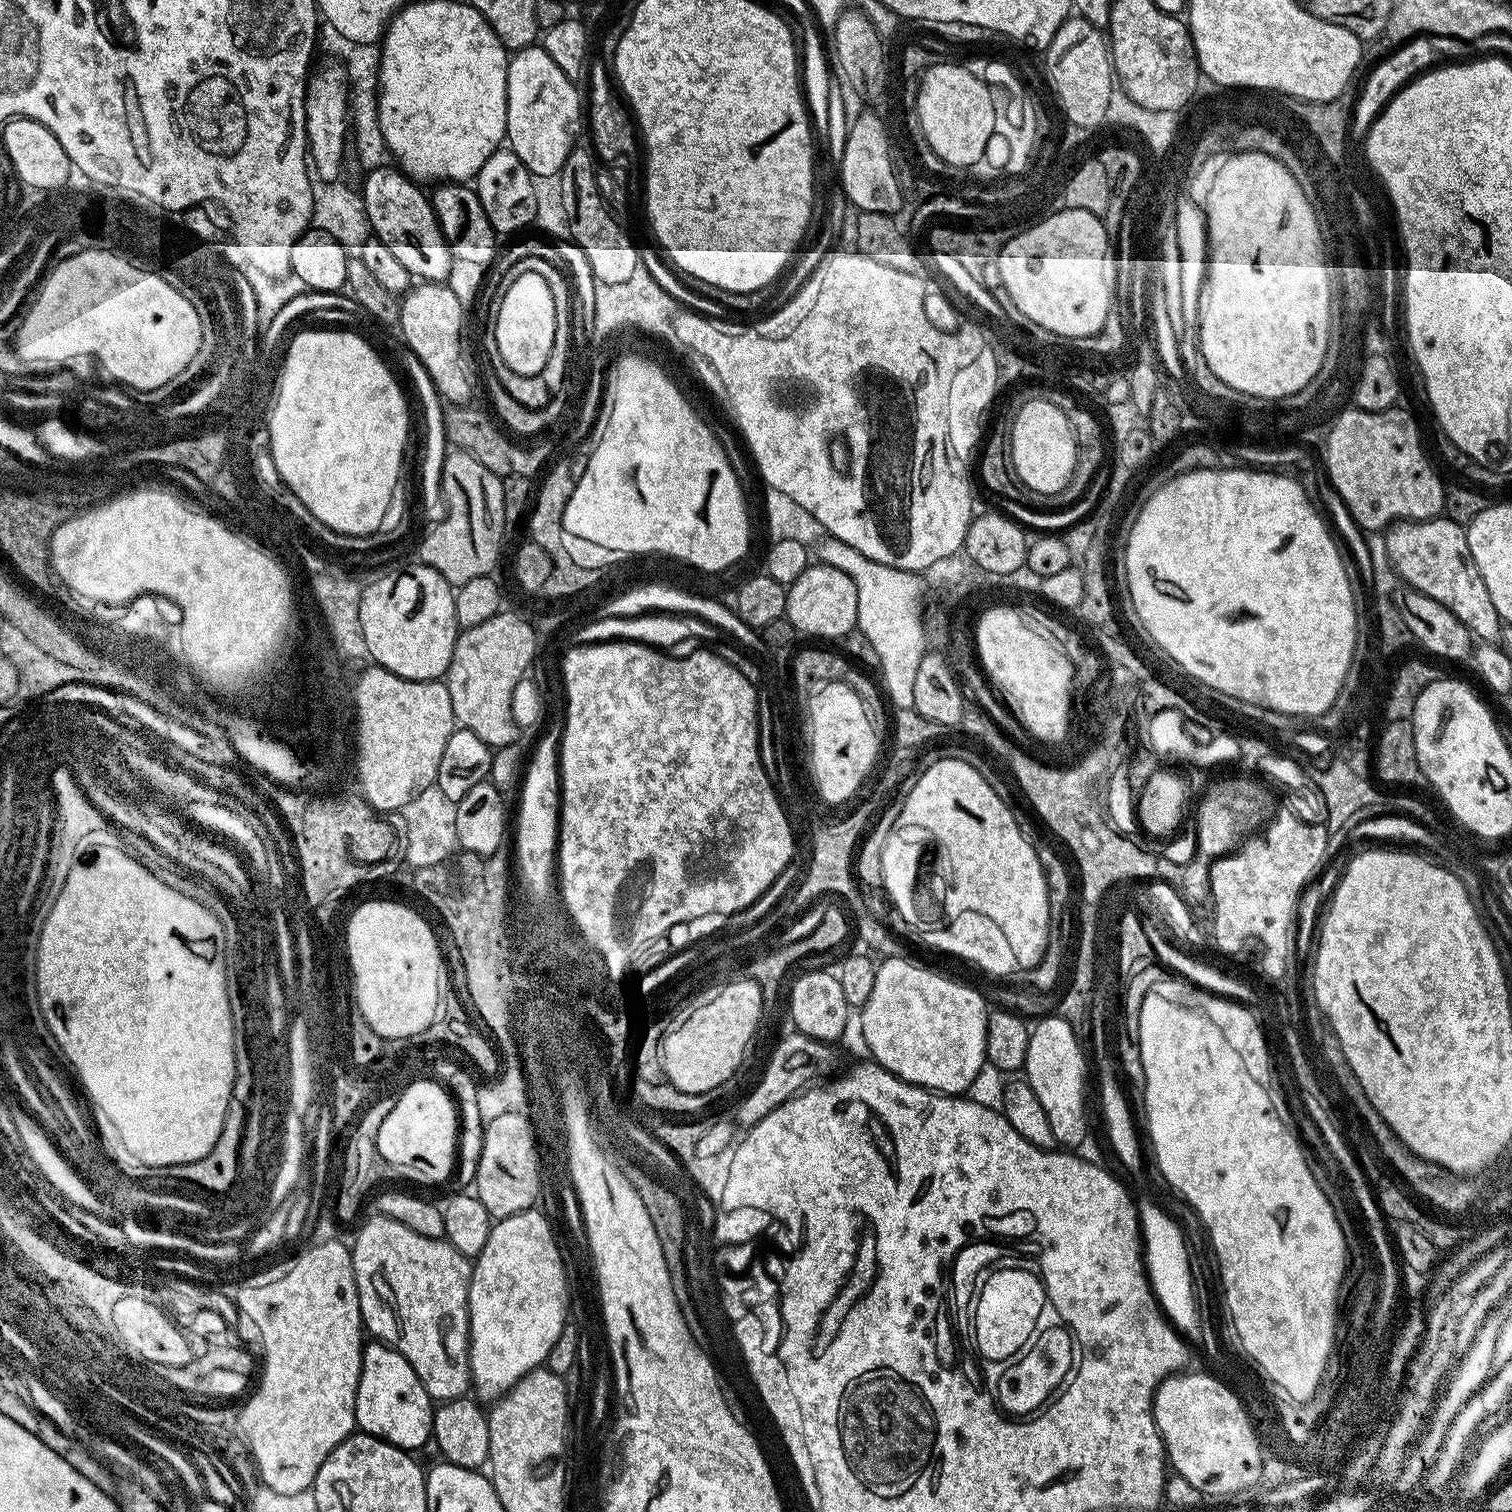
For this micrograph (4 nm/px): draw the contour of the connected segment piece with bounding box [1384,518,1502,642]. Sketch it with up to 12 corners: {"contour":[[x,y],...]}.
{"contour":[[1447,518],[1397,522],[1384,552],[1407,587],[1452,611],[1477,641],[1502,621]]}

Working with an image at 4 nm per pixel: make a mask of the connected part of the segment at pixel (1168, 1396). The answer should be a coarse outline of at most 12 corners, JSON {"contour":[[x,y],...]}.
{"contour":[[1211,1371],[1156,1385],[1175,1475],[1205,1497],[1260,1482],[1265,1453]]}

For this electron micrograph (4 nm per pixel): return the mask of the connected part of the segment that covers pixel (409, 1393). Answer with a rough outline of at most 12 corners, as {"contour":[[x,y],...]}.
{"contour":[[365,1343],[357,1429],[395,1448],[429,1443],[434,1401],[414,1366]]}

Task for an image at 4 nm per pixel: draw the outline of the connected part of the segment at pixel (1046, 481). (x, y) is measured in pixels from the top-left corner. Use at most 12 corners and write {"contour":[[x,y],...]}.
{"contour":[[1046,400],[1010,423],[1018,478],[1055,497],[1076,465],[1066,412]]}

